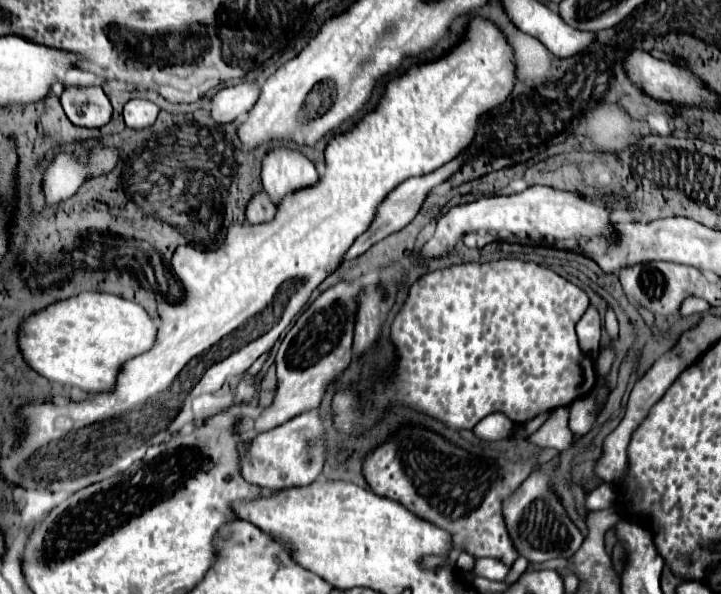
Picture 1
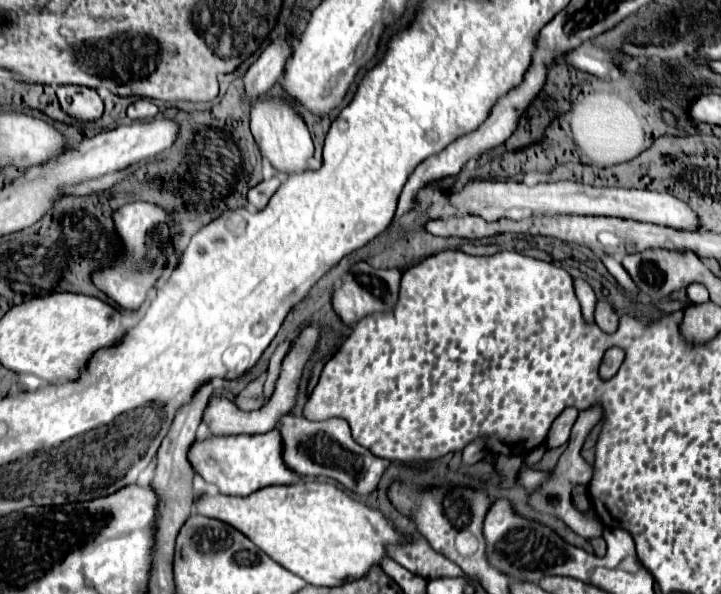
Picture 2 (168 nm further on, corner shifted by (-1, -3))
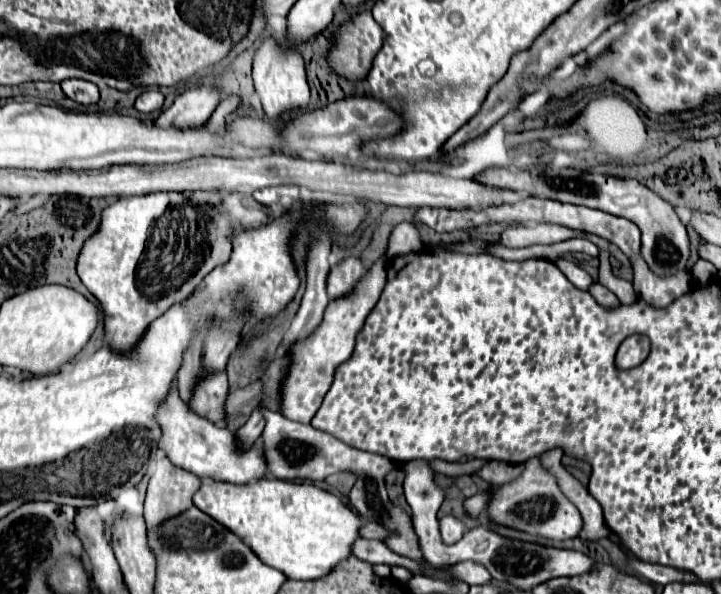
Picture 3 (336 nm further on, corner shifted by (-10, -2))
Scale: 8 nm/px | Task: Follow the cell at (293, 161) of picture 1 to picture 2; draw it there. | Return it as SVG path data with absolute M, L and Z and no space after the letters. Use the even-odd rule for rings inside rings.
M254 100L252 102L252 136L260 148L260 154L266 156L266 160L272 164L274 170L282 174L292 172L306 172L310 170L310 158L314 154L312 138L308 134L308 128L304 120L296 114L296 110L290 106L290 102L284 100Z

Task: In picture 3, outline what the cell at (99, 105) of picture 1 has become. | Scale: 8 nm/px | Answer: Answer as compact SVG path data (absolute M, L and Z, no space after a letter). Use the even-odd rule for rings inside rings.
M65 79L61 83L65 95L81 105L93 105L99 101L99 91L97 85L93 85L91 81L83 81L83 79Z

